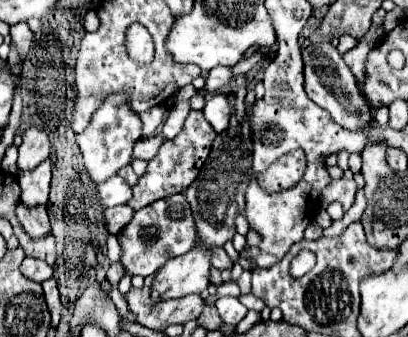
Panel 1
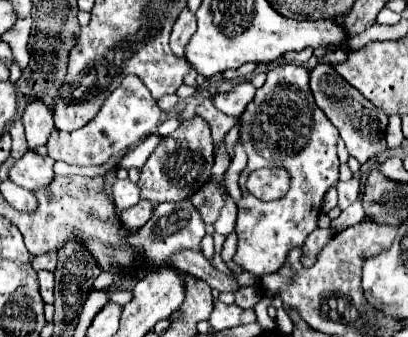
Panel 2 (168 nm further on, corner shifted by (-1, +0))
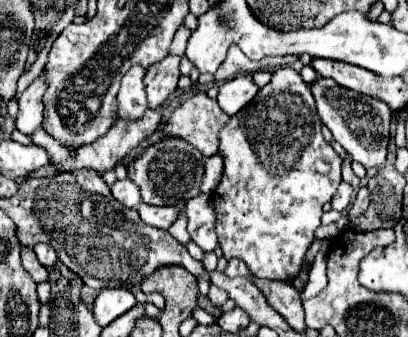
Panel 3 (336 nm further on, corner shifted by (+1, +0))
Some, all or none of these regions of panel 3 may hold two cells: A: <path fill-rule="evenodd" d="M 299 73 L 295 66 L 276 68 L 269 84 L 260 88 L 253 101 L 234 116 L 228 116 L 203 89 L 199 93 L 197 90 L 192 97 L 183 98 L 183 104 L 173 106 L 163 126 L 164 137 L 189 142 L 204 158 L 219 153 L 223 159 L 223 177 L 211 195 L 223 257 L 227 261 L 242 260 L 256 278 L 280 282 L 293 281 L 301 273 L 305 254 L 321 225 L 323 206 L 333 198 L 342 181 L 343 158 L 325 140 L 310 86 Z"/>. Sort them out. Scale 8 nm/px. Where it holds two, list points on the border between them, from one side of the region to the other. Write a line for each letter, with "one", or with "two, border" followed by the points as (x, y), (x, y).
A: two, border (230, 116), (219, 131), (218, 152)

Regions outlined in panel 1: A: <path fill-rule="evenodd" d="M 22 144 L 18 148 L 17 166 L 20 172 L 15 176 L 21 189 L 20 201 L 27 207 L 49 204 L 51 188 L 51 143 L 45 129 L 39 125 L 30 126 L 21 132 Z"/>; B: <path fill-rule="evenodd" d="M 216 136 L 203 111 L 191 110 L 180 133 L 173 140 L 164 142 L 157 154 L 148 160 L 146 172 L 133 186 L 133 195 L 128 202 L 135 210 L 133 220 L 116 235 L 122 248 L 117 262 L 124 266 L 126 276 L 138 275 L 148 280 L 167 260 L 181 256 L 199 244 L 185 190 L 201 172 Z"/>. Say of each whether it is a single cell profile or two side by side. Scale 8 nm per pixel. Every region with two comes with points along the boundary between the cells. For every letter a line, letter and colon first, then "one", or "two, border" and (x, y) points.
A: two, border (48, 157), (33, 168), (20, 171)
B: two, border (184, 193), (172, 193), (155, 199), (135, 211)

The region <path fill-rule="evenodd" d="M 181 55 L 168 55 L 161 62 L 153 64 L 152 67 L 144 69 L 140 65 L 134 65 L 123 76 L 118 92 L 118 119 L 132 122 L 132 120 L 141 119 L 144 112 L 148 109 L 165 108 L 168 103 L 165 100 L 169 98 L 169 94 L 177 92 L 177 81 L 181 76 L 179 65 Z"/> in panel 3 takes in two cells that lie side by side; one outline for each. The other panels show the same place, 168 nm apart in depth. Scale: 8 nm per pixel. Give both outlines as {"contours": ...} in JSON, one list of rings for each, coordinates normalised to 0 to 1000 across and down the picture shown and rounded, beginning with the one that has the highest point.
{"contours":[[[[412,163],[395,184],[358,205],[350,249],[363,323],[404,320],[414,279],[434,273],[434,240],[444,226],[439,193],[444,163]]],[[[328,193],[301,226],[289,273],[289,353],[324,362],[346,353],[353,332],[363,329],[363,300],[350,249],[358,205]]]]}

